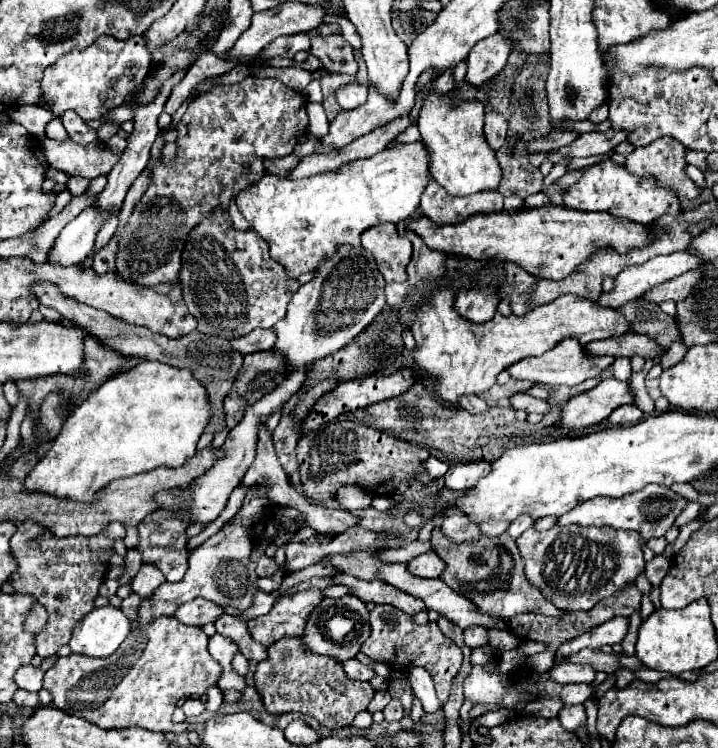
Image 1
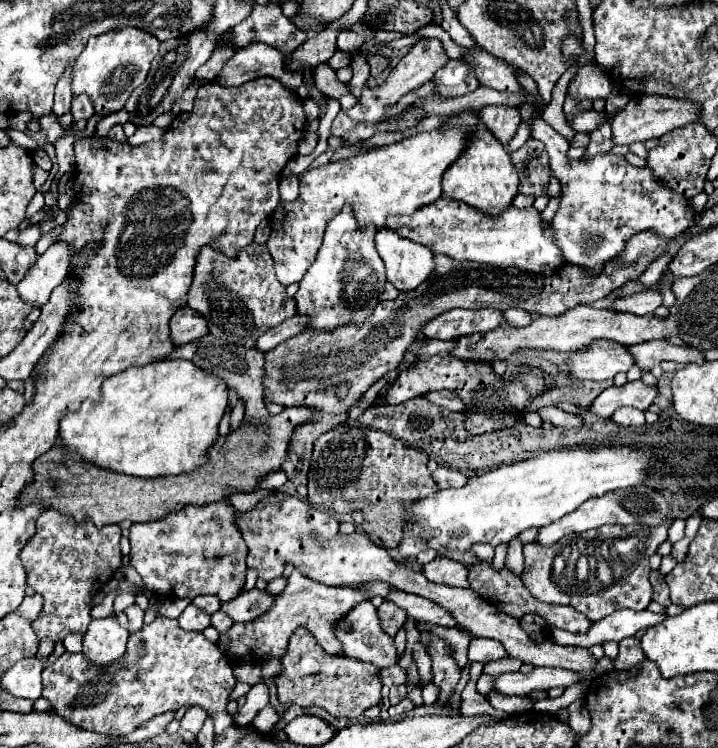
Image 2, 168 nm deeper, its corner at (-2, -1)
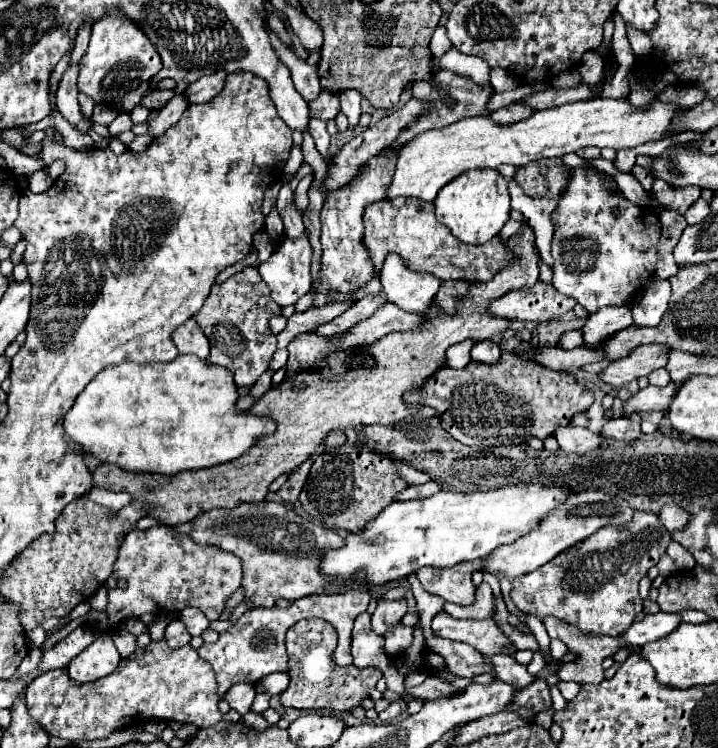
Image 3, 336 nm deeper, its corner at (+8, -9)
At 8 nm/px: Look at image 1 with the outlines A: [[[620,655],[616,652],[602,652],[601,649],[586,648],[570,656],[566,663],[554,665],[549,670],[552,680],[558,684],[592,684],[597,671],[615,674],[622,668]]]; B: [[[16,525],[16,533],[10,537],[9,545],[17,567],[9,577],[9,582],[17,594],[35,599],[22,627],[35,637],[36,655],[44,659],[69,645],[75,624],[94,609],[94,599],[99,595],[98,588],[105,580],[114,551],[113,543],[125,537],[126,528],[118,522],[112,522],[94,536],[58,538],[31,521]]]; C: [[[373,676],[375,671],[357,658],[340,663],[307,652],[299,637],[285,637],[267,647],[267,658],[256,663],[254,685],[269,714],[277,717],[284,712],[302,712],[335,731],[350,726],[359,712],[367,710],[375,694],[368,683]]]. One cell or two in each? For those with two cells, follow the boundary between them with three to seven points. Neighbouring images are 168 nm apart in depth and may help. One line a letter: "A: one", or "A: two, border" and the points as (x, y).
A: two, border (569, 661), (573, 663), (588, 663), (597, 670)
B: two, border (35, 601), (43, 607), (47, 614), (46, 626), (35, 637)
C: two, border (341, 662), (343, 671), (349, 677), (367, 681)

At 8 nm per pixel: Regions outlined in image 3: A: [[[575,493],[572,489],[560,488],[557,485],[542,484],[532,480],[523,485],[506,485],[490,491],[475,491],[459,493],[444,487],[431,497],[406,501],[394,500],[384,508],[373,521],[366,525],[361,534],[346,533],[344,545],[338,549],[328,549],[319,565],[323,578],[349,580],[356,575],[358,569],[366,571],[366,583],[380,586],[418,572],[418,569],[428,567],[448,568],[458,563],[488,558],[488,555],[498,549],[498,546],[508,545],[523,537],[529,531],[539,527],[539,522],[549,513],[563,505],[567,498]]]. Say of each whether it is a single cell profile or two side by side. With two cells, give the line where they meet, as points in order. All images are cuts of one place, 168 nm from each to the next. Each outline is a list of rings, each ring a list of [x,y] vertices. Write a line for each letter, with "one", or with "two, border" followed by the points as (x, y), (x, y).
A: one

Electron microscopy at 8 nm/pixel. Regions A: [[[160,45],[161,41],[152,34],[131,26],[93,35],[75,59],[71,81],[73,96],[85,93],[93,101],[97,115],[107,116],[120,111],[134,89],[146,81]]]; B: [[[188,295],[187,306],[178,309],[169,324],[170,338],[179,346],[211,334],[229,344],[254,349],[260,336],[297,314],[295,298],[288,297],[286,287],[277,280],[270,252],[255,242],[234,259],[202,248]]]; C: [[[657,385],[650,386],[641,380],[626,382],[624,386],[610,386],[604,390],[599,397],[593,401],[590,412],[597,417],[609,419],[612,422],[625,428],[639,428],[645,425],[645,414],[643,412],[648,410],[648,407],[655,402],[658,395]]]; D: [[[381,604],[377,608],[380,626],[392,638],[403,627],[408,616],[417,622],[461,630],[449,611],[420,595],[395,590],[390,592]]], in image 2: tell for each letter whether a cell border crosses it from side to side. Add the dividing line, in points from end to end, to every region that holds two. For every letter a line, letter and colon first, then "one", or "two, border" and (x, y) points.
A: one
B: two, border (187, 305), (206, 319), (209, 333)
C: two, border (642, 412), (631, 406), (621, 406), (611, 417)
D: two, border (385, 600), (391, 599), (408, 615)

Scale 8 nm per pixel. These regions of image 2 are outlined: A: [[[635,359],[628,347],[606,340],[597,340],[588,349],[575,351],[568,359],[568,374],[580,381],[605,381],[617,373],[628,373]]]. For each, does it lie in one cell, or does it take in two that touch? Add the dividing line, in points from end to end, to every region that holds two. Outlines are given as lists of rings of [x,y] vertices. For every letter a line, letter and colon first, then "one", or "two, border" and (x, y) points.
A: one

